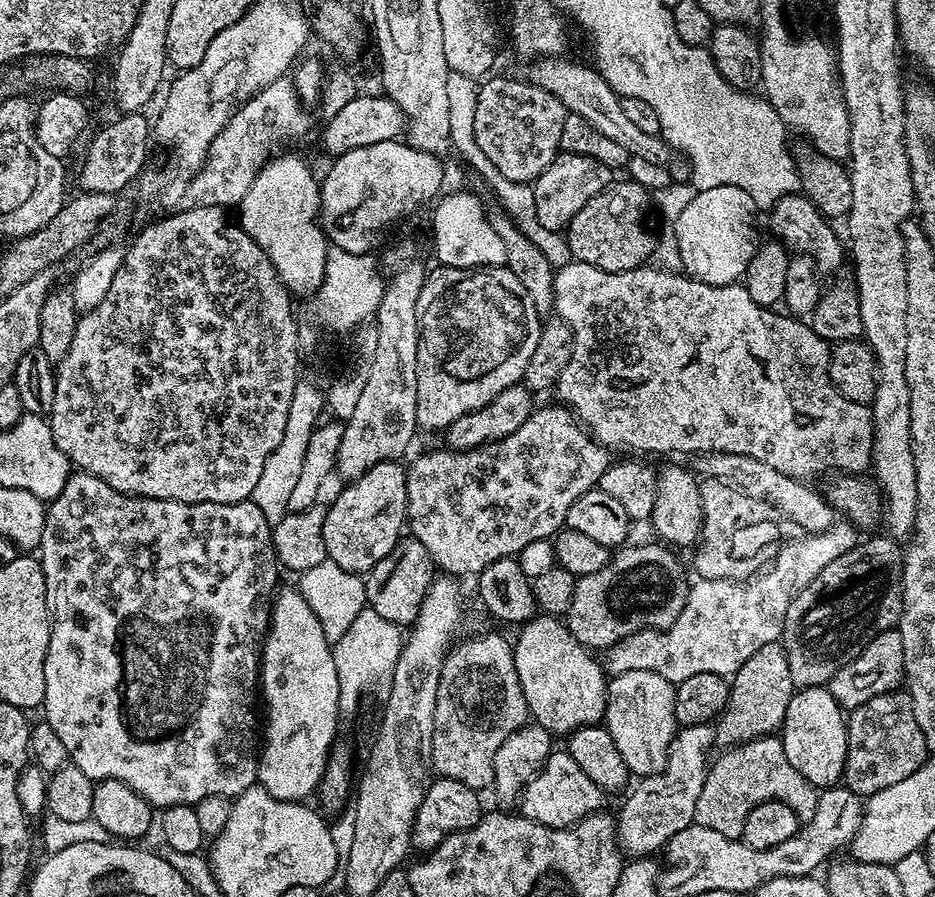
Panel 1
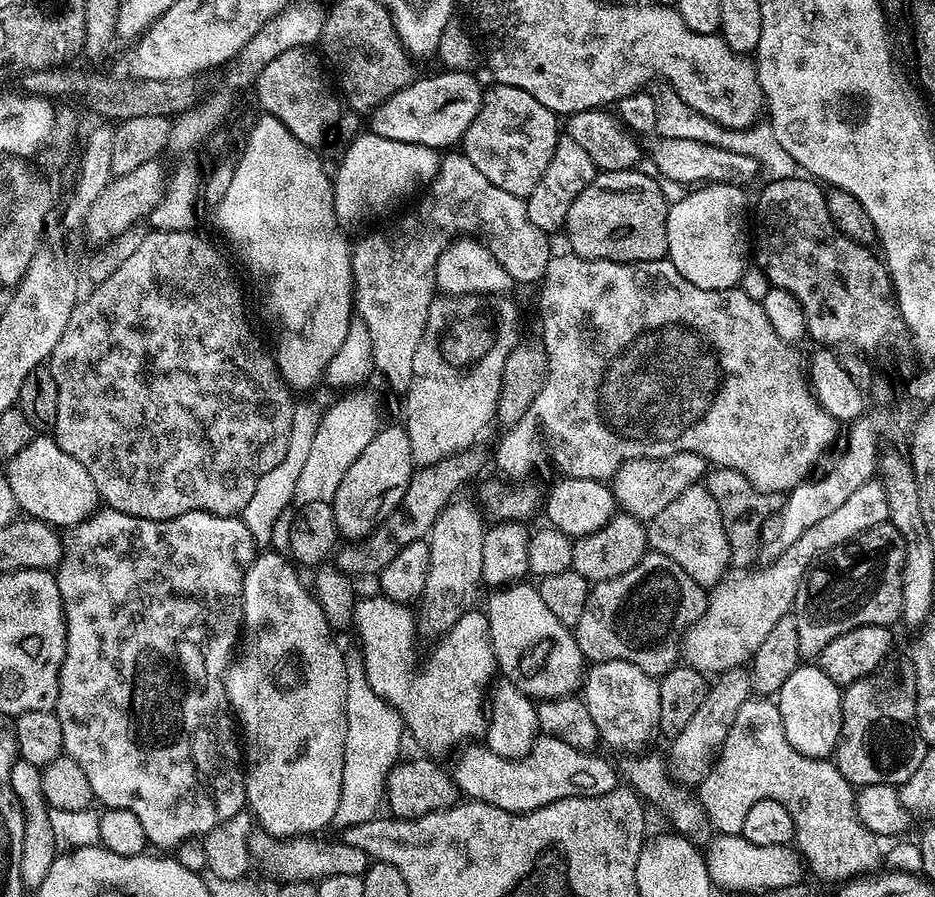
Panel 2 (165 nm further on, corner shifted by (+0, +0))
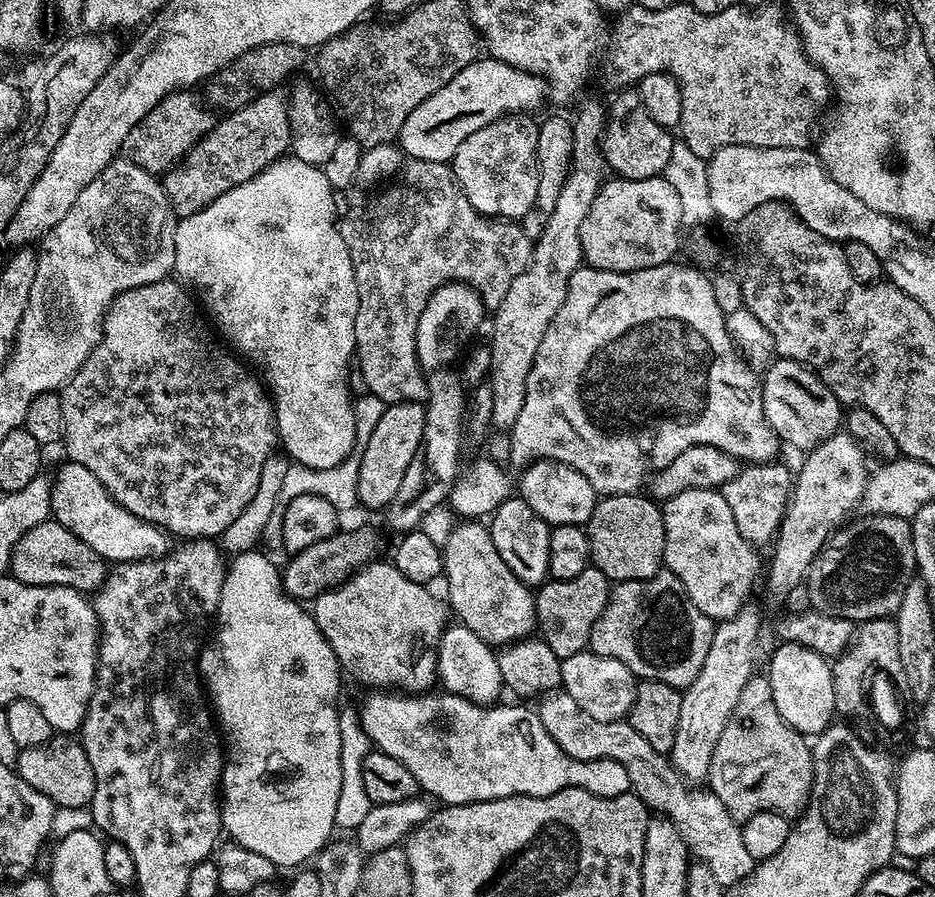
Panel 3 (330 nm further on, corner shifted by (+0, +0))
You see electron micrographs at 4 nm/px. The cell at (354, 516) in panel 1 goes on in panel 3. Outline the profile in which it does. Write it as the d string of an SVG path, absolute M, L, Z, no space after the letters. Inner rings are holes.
M403 400L400 404L387 405L378 426L374 429L374 434L371 434L370 440L359 453L357 498L363 507L383 510L388 507L394 494L398 494L398 486L402 486L402 478L406 478L410 462L414 462L414 458L420 452L425 426L426 414L423 403Z

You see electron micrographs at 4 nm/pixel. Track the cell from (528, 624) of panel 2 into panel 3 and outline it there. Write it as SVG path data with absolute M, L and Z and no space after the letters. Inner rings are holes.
M468 518L442 540L444 554L443 583L448 583L447 603L455 619L465 624L482 642L507 646L531 637L537 631L536 598L533 589L524 584L502 562L502 554L494 550L489 525Z

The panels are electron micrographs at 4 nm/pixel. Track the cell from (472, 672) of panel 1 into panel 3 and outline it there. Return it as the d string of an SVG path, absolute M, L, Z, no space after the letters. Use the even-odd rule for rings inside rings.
M380 563L367 564L344 583L321 592L311 601L310 611L347 675L349 672L354 679L372 684L368 686L376 690L423 694L438 680L433 646L449 623L450 608L425 585L410 582L395 564Z

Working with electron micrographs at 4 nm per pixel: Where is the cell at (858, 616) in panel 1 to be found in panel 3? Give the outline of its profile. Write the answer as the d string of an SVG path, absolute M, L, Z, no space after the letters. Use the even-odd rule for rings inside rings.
M864 514L861 517L861 520L853 519L845 523L842 530L837 531L829 539L824 549L818 553L812 565L809 566L806 581L810 594L809 605L815 611L825 612L828 616L846 618L853 622L877 620L883 616L892 618L895 617L898 606L902 606L902 594L906 594L906 586L917 575L912 525L903 516Z

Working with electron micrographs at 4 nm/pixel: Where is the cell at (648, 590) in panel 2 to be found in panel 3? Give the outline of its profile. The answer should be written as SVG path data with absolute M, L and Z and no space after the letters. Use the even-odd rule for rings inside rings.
M661 570L645 580L621 580L609 591L606 606L590 630L588 648L622 662L640 680L666 682L683 690L698 678L713 631L714 621L690 602L680 579Z

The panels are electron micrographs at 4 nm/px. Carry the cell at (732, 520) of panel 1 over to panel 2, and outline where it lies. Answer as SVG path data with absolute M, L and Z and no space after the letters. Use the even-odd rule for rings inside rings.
M713 467L706 476L708 493L718 502L722 514L722 526L730 546L732 564L747 569L757 563L760 554L760 527L784 505L786 496L782 492L763 492L751 484L738 470Z

